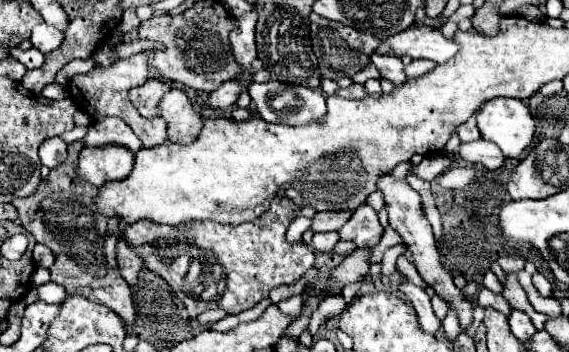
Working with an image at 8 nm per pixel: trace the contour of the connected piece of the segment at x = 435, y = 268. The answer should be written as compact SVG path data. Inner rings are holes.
M391 175L381 177L377 181L377 189L383 193L385 203L387 203L389 225L403 237L403 243L411 251L411 261L417 265L419 275L425 279L425 283L429 283L435 289L435 293L439 293L445 301L449 301L455 307L455 311L459 315L461 329L465 329L473 321L473 305L471 305L469 299L465 299L461 295L461 291L453 283L451 273L441 263L439 251L435 247L435 237L433 237L433 231L431 231L431 225L429 225L429 221L427 221L427 217L421 209L421 195L415 189L411 189L407 181L395 181Z

